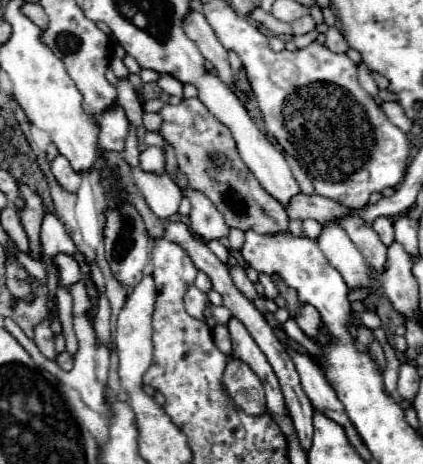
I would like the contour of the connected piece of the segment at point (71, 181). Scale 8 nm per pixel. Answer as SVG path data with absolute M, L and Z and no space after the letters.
M56 156L56 158L54 158L54 162L50 164L50 170L52 170L52 174L54 174L56 182L58 182L66 192L72 192L72 194L74 194L74 192L78 192L82 176L80 176L78 172L74 172L74 170L72 170L70 162L68 162L64 156Z

